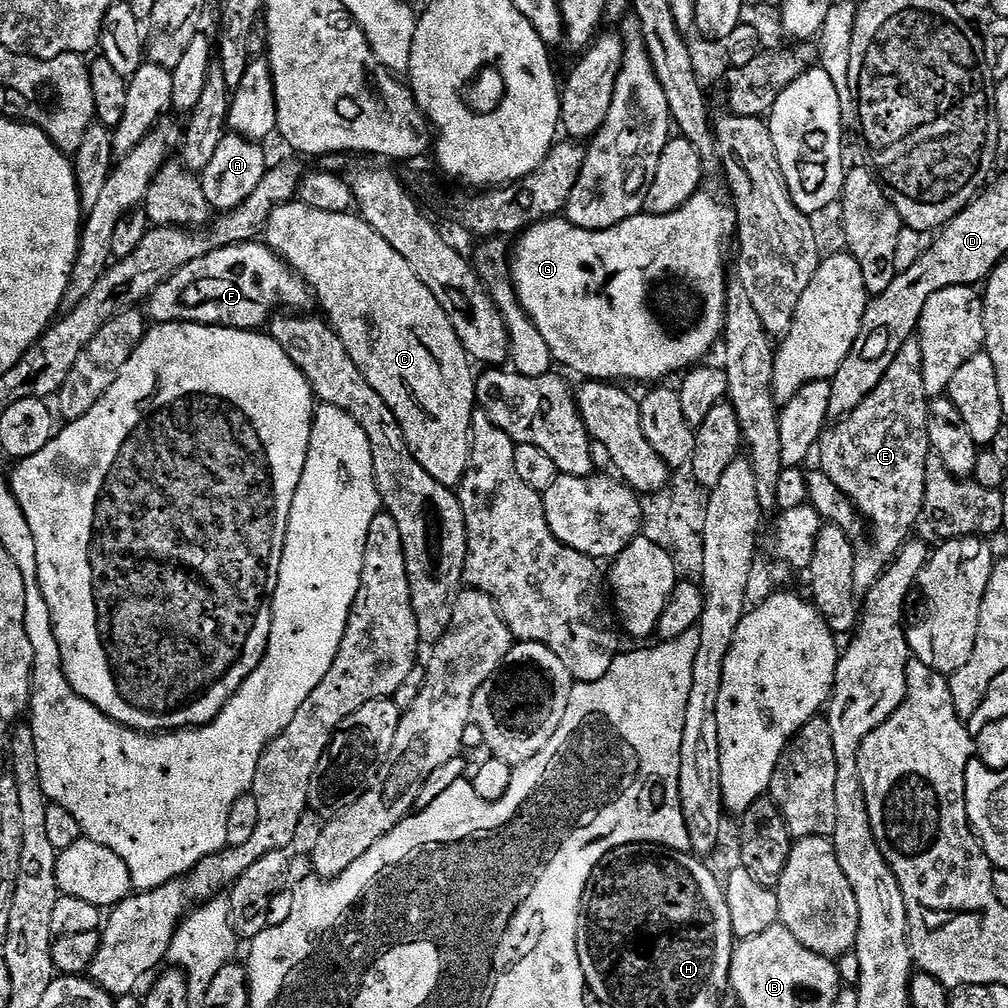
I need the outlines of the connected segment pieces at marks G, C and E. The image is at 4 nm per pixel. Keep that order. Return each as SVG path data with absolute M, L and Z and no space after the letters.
M701 190L696 192L690 198L690 202L686 202L678 210L674 210L670 214L662 214L661 216L650 216L647 214L641 214L639 216L632 216L626 222L622 222L618 226L610 226L606 230L598 230L597 232L591 232L585 228L576 228L567 218L553 218L550 220L543 220L537 224L532 225L531 228L524 229L519 233L518 239L515 241L514 247L510 252L510 263L512 266L512 285L516 287L516 298L519 300L521 306L524 308L524 313L530 317L534 322L534 326L538 326L538 334L542 334L542 338L546 338L546 346L550 346L552 351L553 361L557 365L565 364L568 368L573 368L578 375L584 376L580 378L587 378L588 380L598 380L601 382L628 382L624 380L656 380L652 382L664 382L667 376L672 376L675 372L679 374L687 373L689 370L695 369L697 365L705 359L704 356L712 347L721 343L724 334L724 323L726 322L726 304L728 302L728 277L729 273L724 272L724 239L731 237L736 231L736 213L731 207L725 206L723 208L720 205L720 200L716 196L711 196L707 190Z
M299 202L280 204L268 219L266 243L297 276L301 276L308 283L318 304L320 300L320 308L325 312L323 315L326 317L327 323L331 324L332 329L338 334L338 338L342 338L342 346L346 346L346 354L350 354L350 358L354 358L354 366L358 366L358 370L366 378L366 382L370 382L372 389L380 395L382 402L386 402L386 406L390 406L394 418L398 418L408 448L422 466L422 470L426 470L426 474L430 474L430 478L442 482L442 486L455 489L461 478L464 477L464 472L468 468L468 458L472 454L472 414L478 408L476 376L474 371L472 372L473 361L462 346L458 334L454 334L454 326L450 326L450 318L446 318L446 310L442 310L442 306L438 306L438 298L434 298L434 294L430 294L430 290L426 290L422 278L418 278L418 274L414 274L414 270L410 270L410 262L406 262L406 258L402 258L402 254L398 254L398 250L394 250L394 246L390 246L390 242L386 242L386 238L382 238L382 234L378 234L363 218L351 211L330 214L326 210L314 210Z
M913 338L907 340L902 346L902 350L898 350L898 354L890 362L890 370L886 370L886 374L882 378L882 382L878 382L878 386L866 397L861 404L854 409L849 416L843 420L833 423L831 427L825 431L820 438L818 445L818 457L820 456L819 471L825 472L830 478L830 482L834 482L834 486L838 486L838 490L842 490L842 494L846 494L851 498L852 503L856 506L856 511L865 517L870 525L870 536L872 532L872 545L869 548L860 548L856 553L856 561L854 562L854 586L857 593L865 594L872 589L876 583L882 578L882 574L892 565L892 561L896 559L900 549L908 543L913 535L912 527L922 520L924 511L924 491L926 490L926 462L930 455L930 445L928 443L928 431L926 430L926 422L928 421L928 405L929 397L924 395L924 387L922 386L922 346L919 339Z

